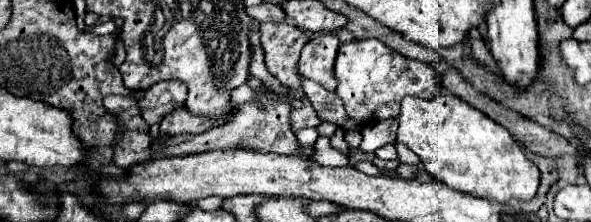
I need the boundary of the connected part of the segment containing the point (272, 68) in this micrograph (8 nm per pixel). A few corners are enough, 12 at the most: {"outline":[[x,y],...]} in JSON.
{"outline":[[292,20],[258,26],[268,70],[305,96],[296,70],[308,36]]}

